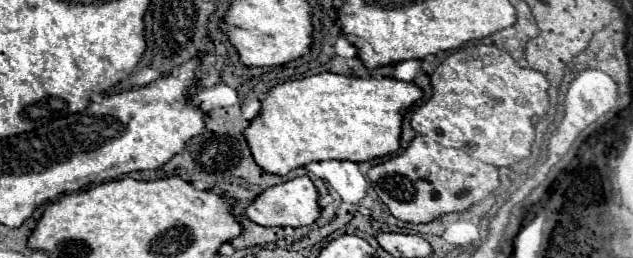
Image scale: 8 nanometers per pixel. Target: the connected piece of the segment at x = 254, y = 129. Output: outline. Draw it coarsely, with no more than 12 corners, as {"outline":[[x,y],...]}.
{"outline":[[324,72],[272,88],[244,136],[280,176],[400,148],[412,82]]}

